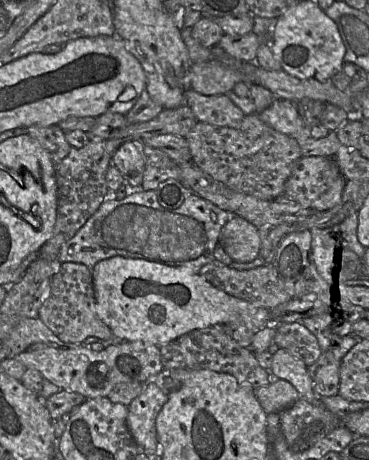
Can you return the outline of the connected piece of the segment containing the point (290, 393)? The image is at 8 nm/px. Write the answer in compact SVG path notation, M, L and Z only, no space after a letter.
M276 378L255 389L254 395L267 415L280 413L299 399L298 392L288 381Z

